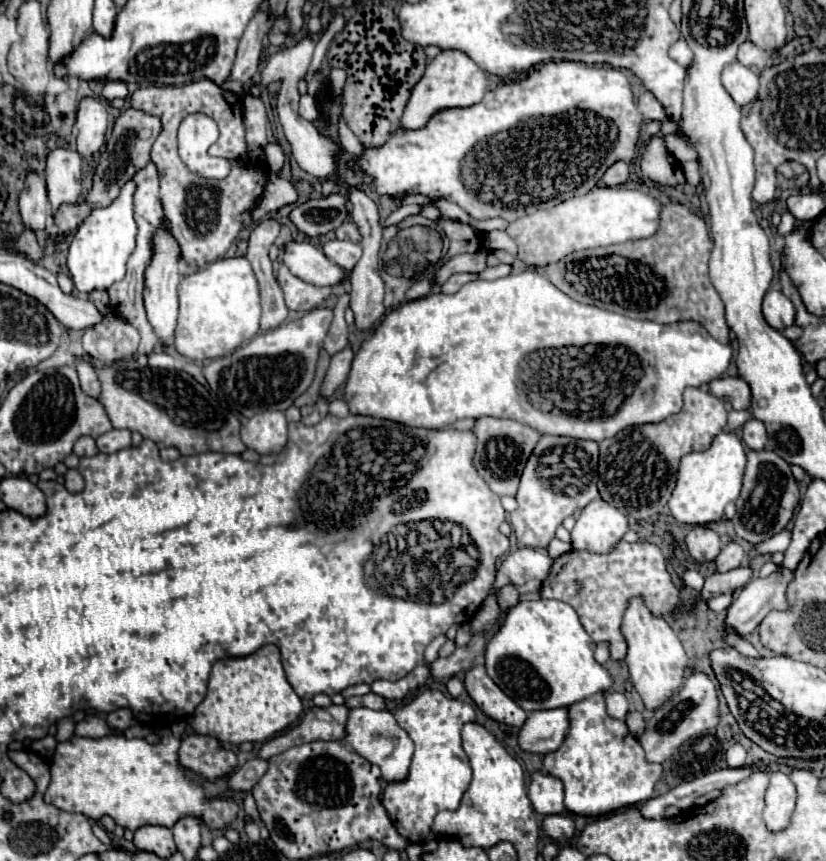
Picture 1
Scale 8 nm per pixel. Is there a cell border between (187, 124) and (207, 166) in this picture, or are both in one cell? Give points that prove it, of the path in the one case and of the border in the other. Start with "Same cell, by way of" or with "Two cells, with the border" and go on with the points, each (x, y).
Same cell, by way of (196, 163)

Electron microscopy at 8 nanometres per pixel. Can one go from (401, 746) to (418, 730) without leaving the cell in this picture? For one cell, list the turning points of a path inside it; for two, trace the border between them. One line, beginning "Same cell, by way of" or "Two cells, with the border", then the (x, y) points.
Two cells, with the border (386, 783), (405, 780), (409, 773), (415, 749), (414, 742), (410, 739), (408, 733), (398, 725), (393, 713)

